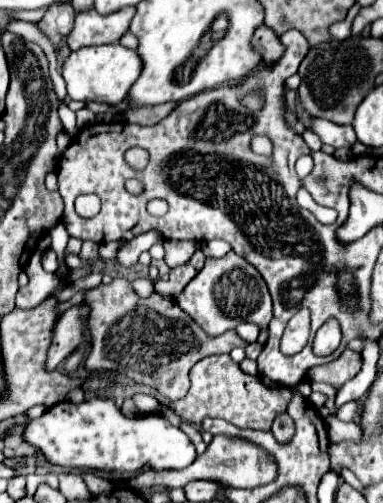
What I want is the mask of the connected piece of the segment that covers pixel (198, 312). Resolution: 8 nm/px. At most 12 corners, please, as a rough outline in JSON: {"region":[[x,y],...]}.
{"region":[[239,254],[209,258],[179,306],[209,334],[267,328],[271,296]]}

